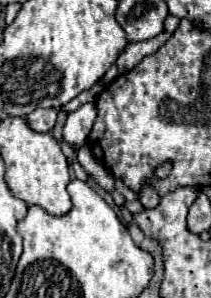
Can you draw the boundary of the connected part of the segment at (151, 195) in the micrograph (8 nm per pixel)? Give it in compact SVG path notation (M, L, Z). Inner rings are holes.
M148 184L144 185L142 190L139 192L139 201L144 208L155 208L159 204L160 200L161 196L158 192Z

